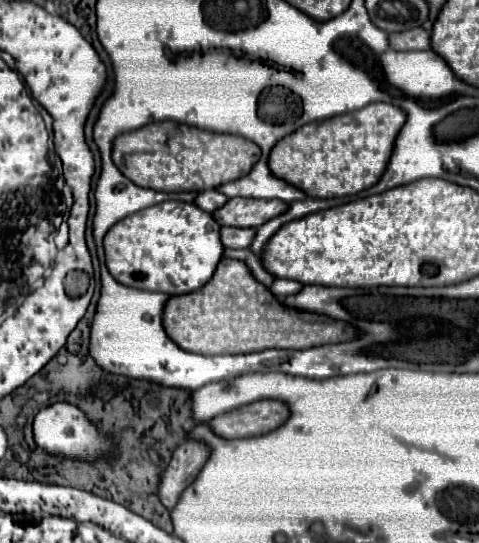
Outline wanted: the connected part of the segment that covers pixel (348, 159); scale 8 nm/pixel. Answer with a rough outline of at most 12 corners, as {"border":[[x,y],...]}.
{"border":[[372,102],[270,152],[314,198],[354,196],[388,166],[406,112]]}

